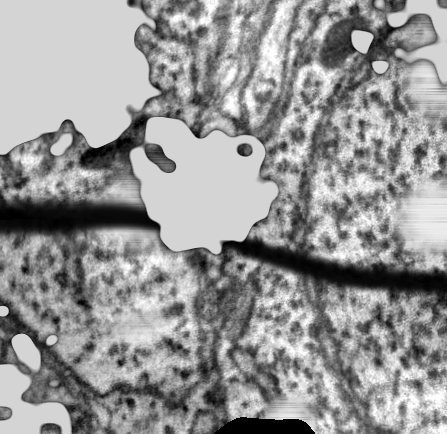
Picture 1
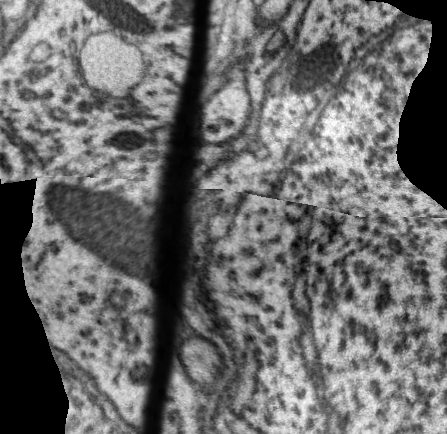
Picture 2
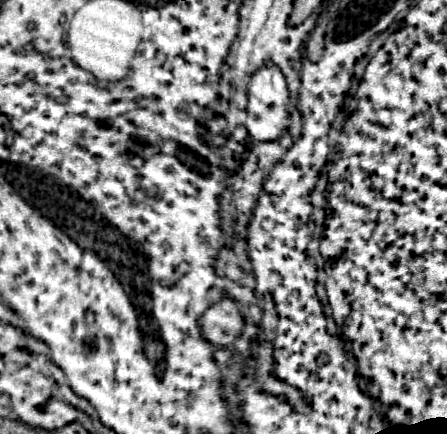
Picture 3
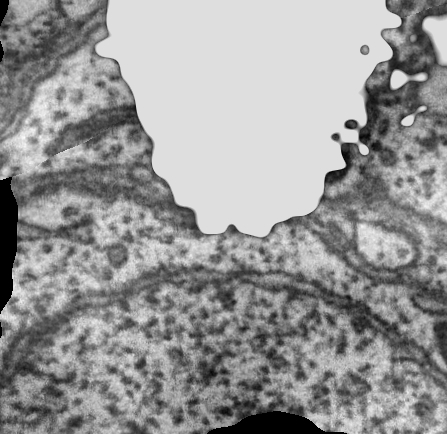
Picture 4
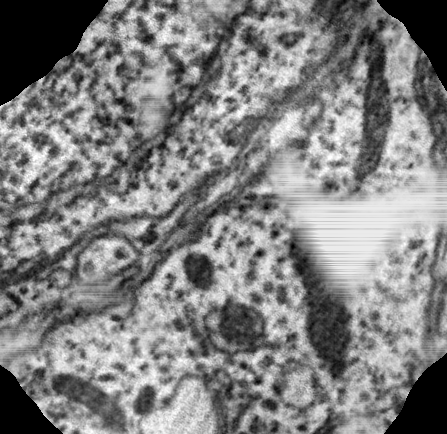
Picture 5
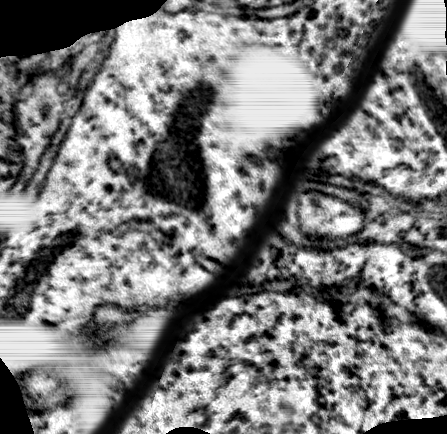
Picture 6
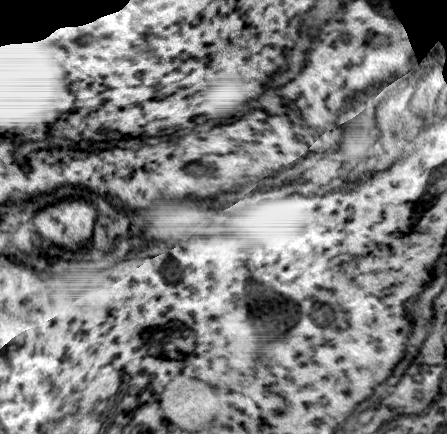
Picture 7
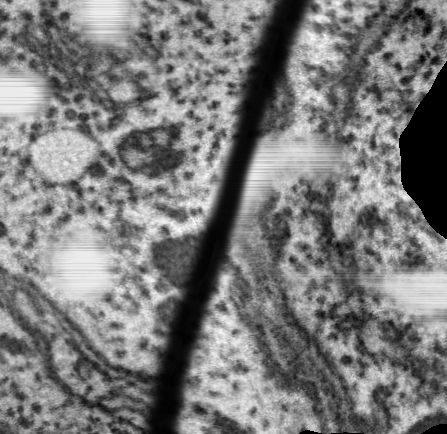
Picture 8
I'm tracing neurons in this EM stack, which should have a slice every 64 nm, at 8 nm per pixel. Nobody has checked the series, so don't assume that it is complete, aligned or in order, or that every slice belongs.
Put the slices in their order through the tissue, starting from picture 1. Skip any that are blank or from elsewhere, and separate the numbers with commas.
1, 2, 3, 4, 5, 6, 7, 8

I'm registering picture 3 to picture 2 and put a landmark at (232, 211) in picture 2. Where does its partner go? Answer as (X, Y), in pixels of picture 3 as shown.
(250, 195)

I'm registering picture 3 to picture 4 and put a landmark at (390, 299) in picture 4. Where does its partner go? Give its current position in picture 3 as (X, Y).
(325, 93)

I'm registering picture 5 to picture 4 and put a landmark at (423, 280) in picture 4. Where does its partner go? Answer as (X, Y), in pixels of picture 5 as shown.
(55, 277)

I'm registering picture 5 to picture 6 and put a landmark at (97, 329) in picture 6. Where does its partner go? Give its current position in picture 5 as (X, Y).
(306, 78)

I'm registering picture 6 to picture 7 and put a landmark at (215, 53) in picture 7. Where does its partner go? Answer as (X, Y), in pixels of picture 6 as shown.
(173, 406)

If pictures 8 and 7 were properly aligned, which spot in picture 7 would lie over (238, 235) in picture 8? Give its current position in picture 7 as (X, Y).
(208, 203)

